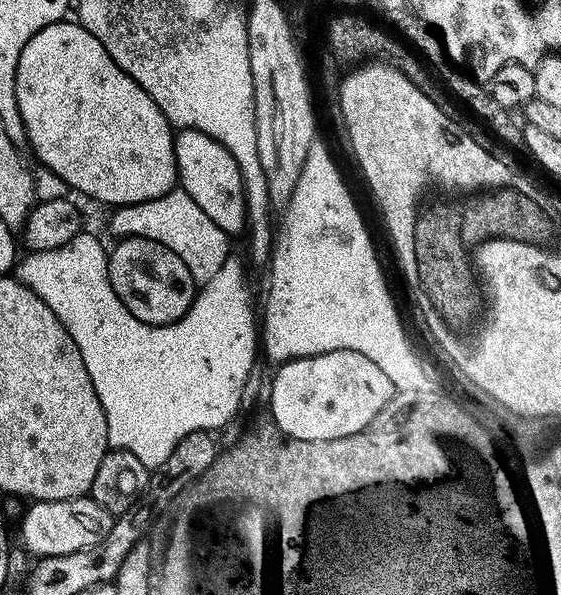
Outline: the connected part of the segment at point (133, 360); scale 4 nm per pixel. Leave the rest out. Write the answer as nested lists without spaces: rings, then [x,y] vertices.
[[[80,233],[77,237],[73,237],[73,241],[69,241],[69,245],[61,245],[61,249],[30,252],[26,256],[28,259],[24,263],[22,260],[18,264],[17,278],[26,287],[33,289],[33,293],[37,293],[37,297],[41,297],[45,301],[45,305],[49,305],[49,309],[53,309],[53,313],[57,313],[61,325],[65,325],[65,329],[73,337],[73,341],[77,341],[77,349],[81,349],[85,369],[89,369],[93,389],[97,389],[101,409],[105,409],[108,444],[114,450],[133,453],[133,457],[137,457],[137,461],[141,461],[141,465],[154,469],[163,464],[165,457],[169,457],[169,453],[173,453],[175,446],[185,437],[189,437],[189,433],[194,431],[214,432],[216,430],[214,427],[225,426],[238,413],[239,402],[243,399],[243,390],[247,387],[247,378],[250,377],[251,370],[255,367],[255,350],[259,347],[259,327],[255,324],[255,303],[251,300],[251,283],[247,280],[246,269],[243,268],[244,260],[228,257],[225,265],[221,265],[221,269],[217,269],[217,274],[209,277],[209,281],[196,290],[191,307],[177,322],[159,326],[143,323],[137,317],[133,317],[133,313],[129,313],[129,309],[120,301],[117,293],[113,293],[107,272],[108,248],[106,246],[103,248],[103,243],[97,236],[87,234]]]

